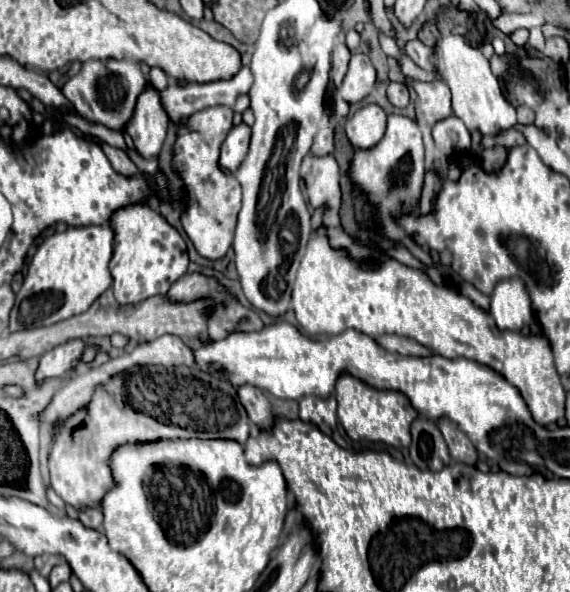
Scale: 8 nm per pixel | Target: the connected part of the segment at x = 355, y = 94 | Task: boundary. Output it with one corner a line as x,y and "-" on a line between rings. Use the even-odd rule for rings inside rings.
354,54
350,60
348,74
340,86
340,94
346,102
360,102
370,94
376,84
376,70
368,54

